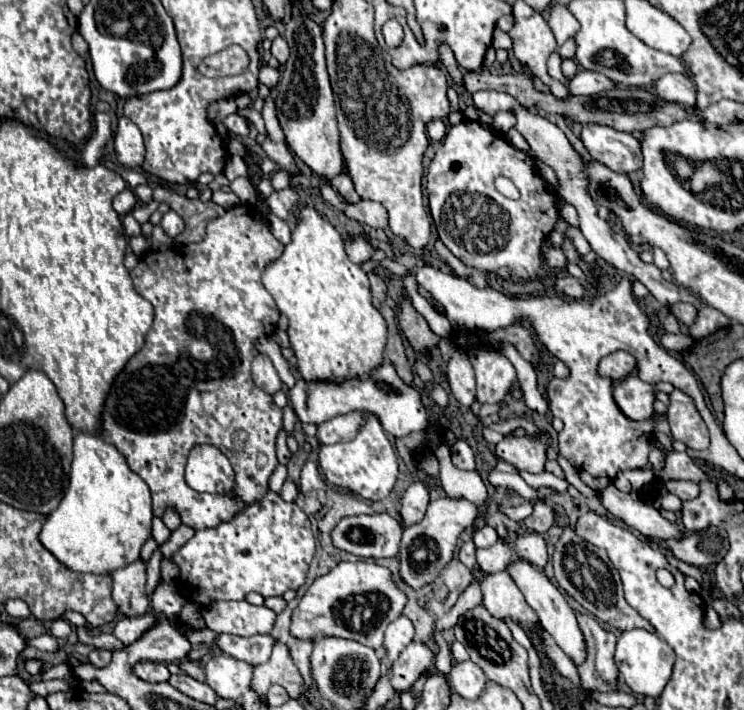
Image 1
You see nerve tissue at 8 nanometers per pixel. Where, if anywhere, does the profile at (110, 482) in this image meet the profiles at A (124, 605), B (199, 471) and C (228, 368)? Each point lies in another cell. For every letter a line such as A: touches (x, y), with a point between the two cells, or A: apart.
A: touches (125, 565)
B: apart
C: touches (132, 470)

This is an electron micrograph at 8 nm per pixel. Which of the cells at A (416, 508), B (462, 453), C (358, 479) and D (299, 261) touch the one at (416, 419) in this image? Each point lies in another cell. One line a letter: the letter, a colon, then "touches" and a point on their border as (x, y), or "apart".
A: apart
B: apart
C: touches (378, 419)
D: touches (329, 379)

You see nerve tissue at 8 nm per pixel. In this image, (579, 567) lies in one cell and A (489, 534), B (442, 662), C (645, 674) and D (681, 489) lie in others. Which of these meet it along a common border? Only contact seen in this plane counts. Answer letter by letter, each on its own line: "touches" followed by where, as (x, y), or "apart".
A: apart
B: apart
C: touches (639, 627)
D: apart

